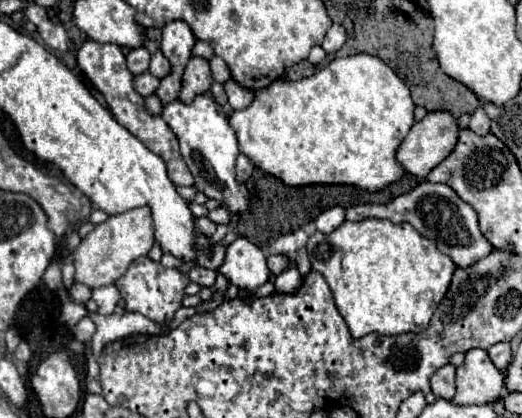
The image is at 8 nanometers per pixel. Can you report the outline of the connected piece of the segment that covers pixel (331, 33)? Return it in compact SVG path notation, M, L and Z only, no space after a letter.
M333 24L329 30L327 30L327 36L325 36L325 40L323 40L323 50L325 52L337 52L343 44L345 44L345 40L347 40L347 32L345 32L345 28L341 26L341 24Z

